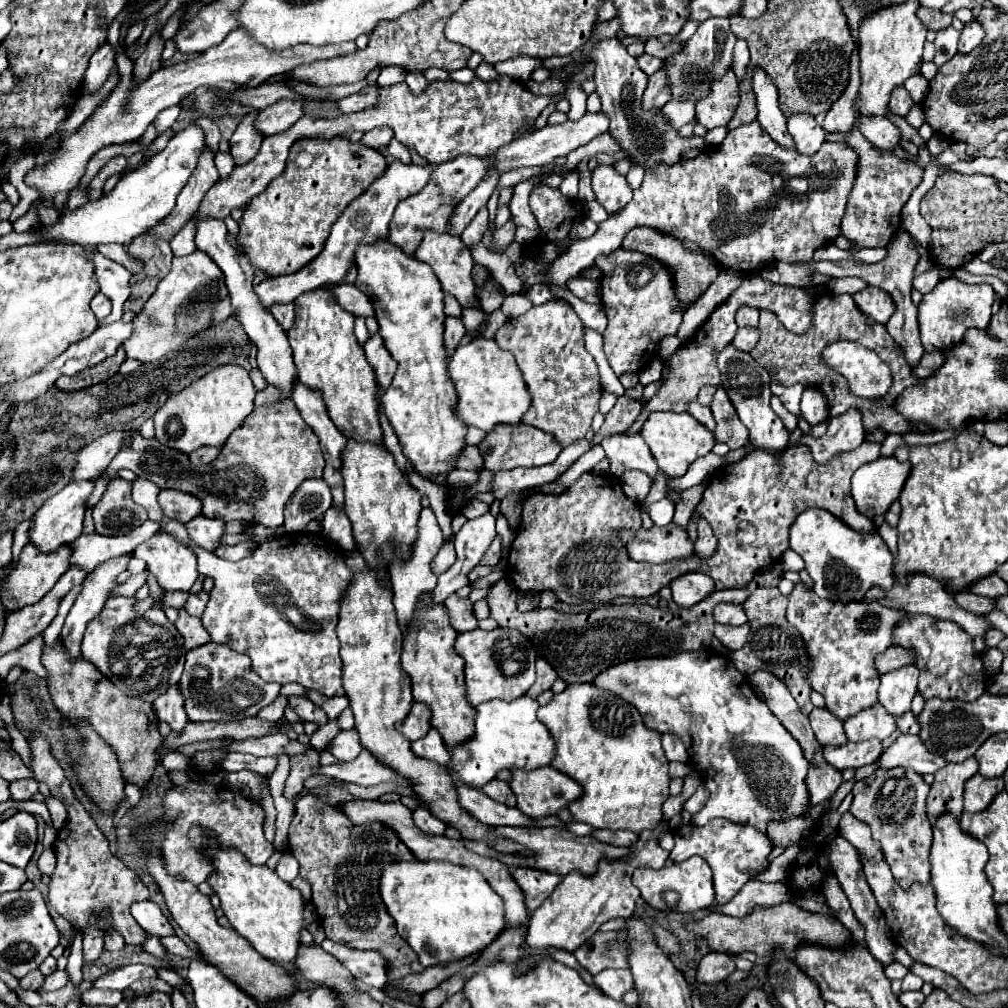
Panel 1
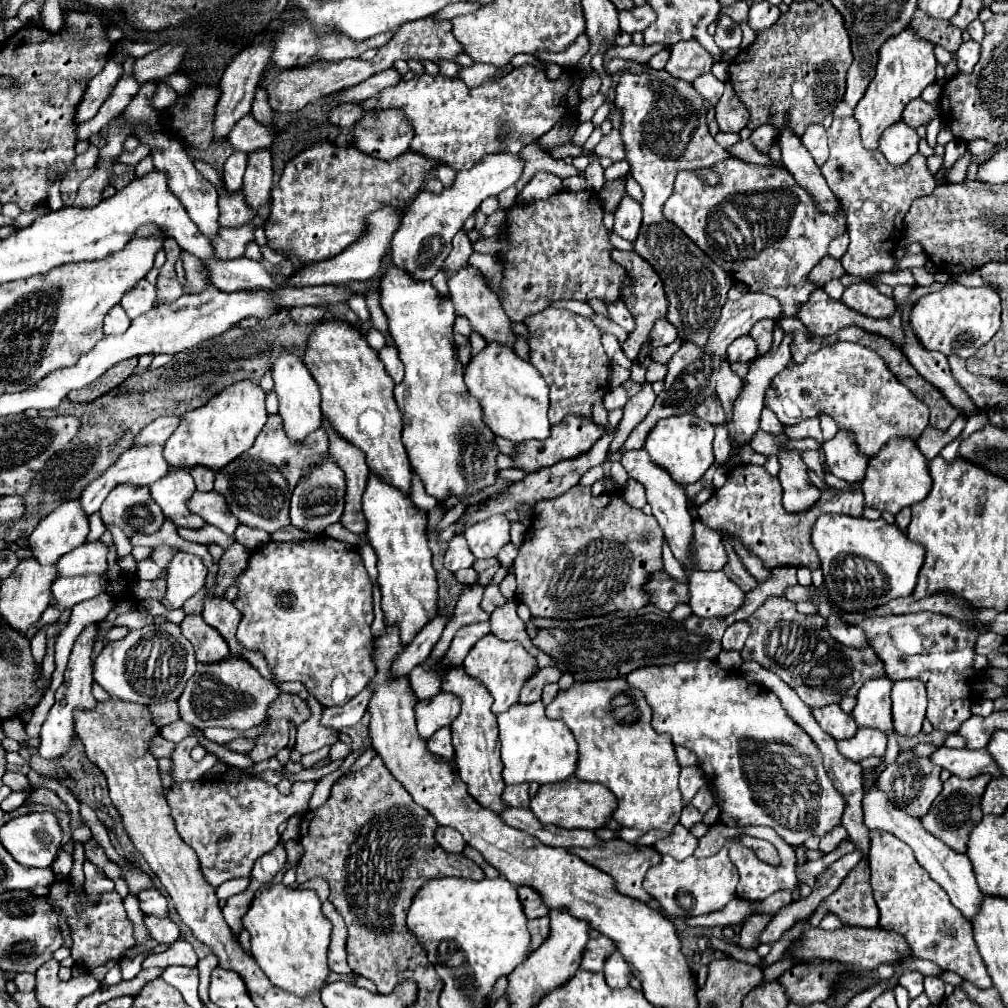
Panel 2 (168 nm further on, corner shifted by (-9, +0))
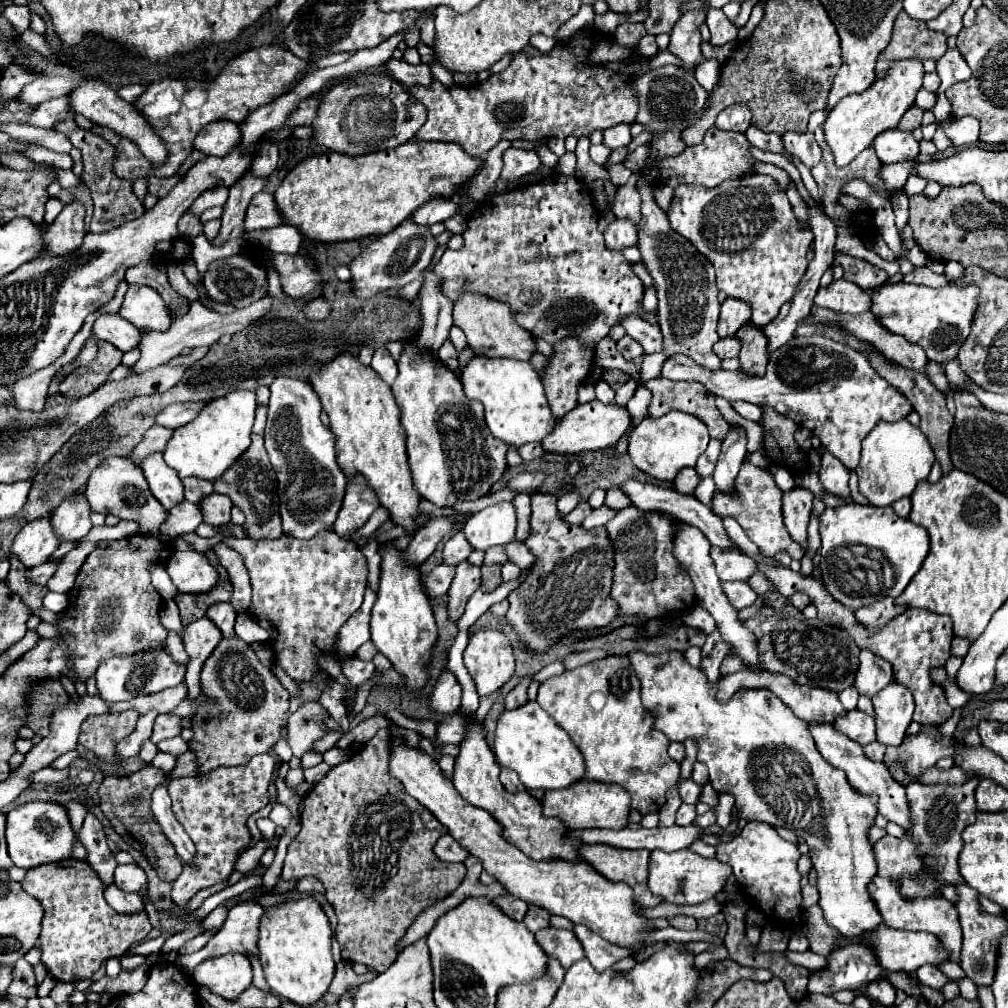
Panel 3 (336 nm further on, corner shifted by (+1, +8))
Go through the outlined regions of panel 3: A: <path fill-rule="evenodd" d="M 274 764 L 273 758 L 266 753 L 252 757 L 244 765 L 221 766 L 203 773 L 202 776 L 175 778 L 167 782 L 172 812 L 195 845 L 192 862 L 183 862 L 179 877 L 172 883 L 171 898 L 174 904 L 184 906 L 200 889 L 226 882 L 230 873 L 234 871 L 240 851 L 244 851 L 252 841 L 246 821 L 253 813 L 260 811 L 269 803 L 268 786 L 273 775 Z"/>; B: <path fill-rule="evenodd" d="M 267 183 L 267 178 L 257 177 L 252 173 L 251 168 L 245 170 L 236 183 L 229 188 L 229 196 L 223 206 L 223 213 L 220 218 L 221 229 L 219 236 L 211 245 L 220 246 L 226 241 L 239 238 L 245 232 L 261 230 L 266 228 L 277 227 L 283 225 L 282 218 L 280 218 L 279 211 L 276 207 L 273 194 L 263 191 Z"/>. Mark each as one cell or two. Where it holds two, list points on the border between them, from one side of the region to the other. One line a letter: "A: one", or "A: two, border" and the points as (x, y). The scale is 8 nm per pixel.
A: one
B: two, border (262, 191), (258, 192), (247, 205), (242, 222), (242, 230), (244, 232)

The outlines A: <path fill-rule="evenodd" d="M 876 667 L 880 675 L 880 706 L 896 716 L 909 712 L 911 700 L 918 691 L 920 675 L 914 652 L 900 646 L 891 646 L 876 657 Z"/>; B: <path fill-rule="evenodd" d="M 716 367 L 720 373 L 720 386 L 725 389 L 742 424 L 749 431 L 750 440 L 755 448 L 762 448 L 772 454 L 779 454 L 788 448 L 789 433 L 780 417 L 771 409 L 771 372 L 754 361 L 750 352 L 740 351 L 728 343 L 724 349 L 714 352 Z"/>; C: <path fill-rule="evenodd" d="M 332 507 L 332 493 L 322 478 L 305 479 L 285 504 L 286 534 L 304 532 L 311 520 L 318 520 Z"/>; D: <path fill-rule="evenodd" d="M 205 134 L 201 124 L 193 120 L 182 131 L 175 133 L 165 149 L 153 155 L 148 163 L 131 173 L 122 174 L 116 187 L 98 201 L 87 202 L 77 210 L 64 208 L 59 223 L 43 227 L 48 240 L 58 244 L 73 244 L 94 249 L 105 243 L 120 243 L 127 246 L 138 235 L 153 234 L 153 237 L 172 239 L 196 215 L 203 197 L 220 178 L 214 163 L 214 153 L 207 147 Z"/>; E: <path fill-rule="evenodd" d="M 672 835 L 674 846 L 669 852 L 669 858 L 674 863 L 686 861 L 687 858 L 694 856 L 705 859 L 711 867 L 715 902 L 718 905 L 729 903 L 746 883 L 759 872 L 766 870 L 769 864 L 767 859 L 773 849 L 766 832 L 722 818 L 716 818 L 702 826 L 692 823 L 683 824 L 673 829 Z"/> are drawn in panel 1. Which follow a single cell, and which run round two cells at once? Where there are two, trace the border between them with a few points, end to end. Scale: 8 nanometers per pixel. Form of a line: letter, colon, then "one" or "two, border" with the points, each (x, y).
A: two, border (914, 663), (907, 663), (880, 675)
B: one
C: one
D: two, border (206, 146), (197, 158), (196, 167), (176, 195), (172, 211), (141, 234)
E: one

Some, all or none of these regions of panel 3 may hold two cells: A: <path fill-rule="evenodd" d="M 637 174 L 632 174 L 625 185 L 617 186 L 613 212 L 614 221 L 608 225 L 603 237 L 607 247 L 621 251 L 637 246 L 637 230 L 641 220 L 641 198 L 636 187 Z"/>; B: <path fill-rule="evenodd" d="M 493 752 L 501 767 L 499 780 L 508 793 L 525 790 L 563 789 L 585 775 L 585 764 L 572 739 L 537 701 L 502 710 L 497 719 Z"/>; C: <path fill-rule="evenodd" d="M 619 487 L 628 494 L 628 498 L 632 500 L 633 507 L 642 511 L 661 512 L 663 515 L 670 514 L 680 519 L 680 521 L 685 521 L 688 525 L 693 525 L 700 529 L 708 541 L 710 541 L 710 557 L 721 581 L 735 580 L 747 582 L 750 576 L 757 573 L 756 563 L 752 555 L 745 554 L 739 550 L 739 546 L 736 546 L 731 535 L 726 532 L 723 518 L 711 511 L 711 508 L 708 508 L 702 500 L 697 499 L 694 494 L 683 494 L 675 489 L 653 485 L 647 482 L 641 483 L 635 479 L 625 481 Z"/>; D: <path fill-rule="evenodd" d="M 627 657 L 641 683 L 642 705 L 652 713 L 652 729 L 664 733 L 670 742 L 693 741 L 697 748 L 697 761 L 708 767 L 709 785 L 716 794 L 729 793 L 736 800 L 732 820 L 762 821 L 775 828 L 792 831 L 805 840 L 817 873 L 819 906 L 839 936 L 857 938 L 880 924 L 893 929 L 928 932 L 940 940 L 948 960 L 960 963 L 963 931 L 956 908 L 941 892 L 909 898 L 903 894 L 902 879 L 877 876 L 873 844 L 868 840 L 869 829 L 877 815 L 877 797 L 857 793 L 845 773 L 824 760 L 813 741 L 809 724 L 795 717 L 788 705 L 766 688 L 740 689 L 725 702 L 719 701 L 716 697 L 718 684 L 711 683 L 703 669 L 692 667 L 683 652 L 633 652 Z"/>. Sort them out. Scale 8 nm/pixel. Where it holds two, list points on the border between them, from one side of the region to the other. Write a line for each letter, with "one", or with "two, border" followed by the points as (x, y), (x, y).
A: two, border (614, 216), (629, 218), (634, 222), (634, 226), (637, 229)
B: two, border (501, 768), (512, 769), (525, 789)
C: two, border (711, 545), (714, 544), (723, 549), (732, 547), (738, 549)
D: two, border (876, 876), (874, 875), (867, 883), (866, 890), (883, 923)

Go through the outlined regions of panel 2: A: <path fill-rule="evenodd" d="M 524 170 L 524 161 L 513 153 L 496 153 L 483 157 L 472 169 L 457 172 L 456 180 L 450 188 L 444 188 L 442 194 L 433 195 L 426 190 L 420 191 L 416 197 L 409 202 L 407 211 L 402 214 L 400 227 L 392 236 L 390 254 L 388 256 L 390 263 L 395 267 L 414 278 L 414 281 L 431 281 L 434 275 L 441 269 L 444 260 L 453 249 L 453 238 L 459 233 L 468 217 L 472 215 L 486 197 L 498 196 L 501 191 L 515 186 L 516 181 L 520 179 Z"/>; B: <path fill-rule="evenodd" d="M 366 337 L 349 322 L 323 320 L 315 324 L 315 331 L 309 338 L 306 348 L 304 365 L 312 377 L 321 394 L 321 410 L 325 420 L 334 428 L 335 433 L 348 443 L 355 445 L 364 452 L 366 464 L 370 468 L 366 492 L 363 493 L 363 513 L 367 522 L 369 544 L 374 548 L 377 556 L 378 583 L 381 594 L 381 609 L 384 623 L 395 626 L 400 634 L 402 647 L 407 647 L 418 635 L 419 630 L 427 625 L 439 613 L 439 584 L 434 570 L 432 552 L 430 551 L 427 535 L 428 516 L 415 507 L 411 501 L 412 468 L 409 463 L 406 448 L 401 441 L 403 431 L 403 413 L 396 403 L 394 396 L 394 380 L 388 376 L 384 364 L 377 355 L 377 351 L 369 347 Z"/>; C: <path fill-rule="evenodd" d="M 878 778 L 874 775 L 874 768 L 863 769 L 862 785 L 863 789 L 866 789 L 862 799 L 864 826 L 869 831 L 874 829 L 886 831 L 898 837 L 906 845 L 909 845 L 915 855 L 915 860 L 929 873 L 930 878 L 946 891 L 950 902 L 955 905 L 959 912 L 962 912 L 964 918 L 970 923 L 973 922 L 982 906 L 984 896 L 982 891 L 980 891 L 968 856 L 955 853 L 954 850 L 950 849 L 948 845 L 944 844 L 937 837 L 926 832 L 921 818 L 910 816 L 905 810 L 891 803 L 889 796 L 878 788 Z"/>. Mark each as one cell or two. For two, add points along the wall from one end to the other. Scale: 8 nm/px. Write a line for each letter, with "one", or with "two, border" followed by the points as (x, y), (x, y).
A: one
B: two, border (371, 472), (391, 486), (398, 488), (408, 498)
C: one

